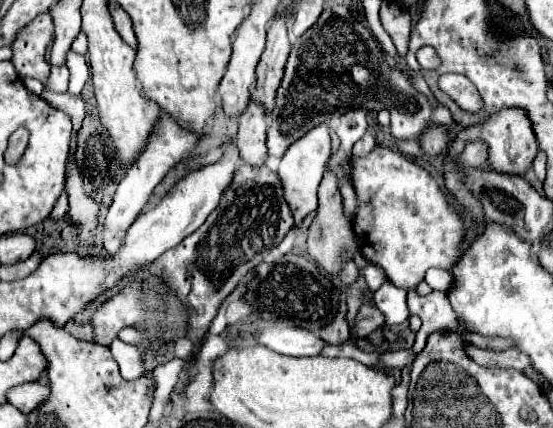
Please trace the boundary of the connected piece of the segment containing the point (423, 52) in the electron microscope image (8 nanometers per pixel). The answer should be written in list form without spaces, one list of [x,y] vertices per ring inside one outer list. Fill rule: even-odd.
[[[424,46],[418,50],[417,60],[425,69],[435,69],[440,64],[440,58],[431,46]]]

